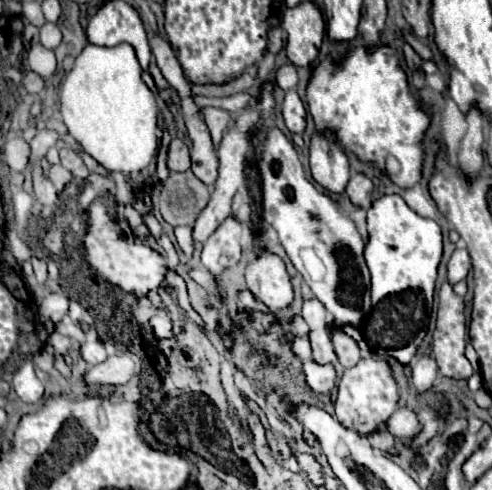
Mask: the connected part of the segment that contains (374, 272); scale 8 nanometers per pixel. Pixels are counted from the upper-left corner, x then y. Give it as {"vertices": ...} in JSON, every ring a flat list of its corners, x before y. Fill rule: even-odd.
{"vertices":[[385,194,373,202,373,206,367,212,367,228,369,242,365,246,365,260,371,270,371,312,361,324,343,326,343,330,357,344,365,344,371,352,385,354,397,360,399,364,407,366,417,354,429,324,437,266,441,262,441,228,435,220,421,218,419,214,415,214,397,194]]}

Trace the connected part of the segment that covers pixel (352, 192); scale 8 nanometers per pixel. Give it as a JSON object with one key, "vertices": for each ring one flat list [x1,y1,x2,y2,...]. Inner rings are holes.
{"vertices":[[355,174,349,178,349,184,347,184,347,190,345,190,351,198,353,204,361,206,361,208,369,208,371,206,371,194,373,194,373,182,371,178,367,178,365,174]]}

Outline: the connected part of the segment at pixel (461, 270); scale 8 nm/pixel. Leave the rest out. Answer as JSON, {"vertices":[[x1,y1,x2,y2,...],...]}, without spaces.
{"vertices":[[457,248,449,260,449,266,447,266,447,278,451,284,457,284,461,280,467,278,471,270,471,256,465,248]]}

